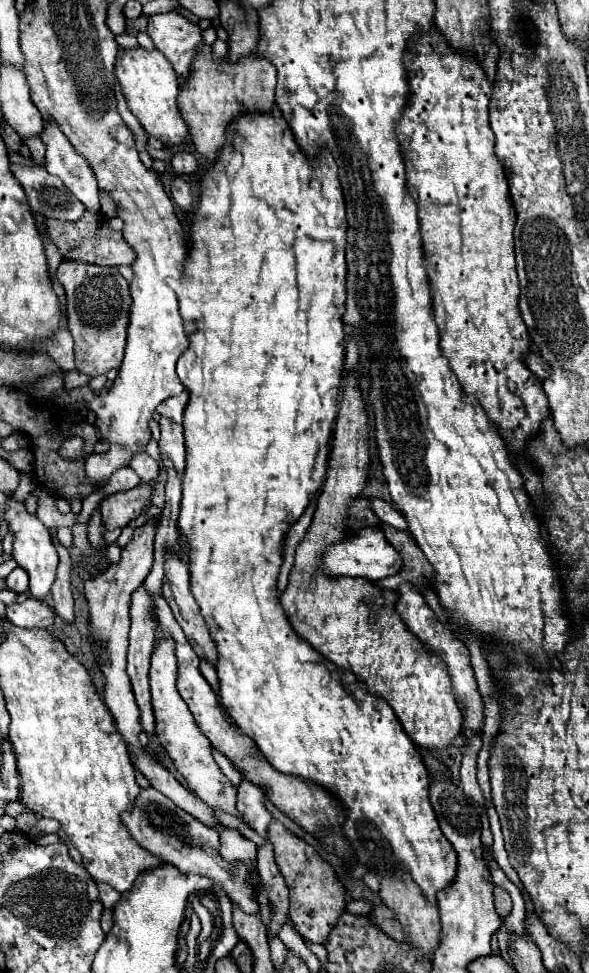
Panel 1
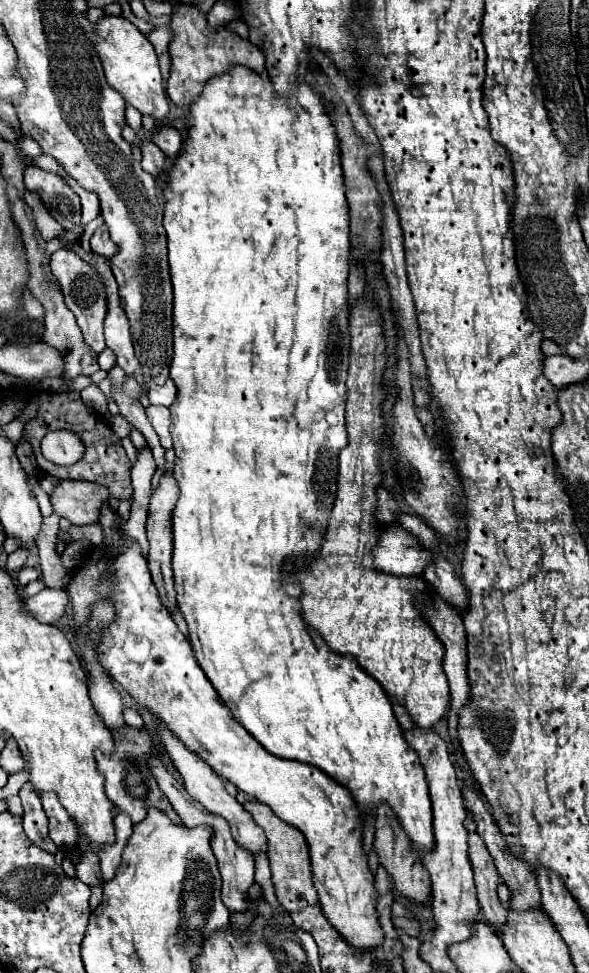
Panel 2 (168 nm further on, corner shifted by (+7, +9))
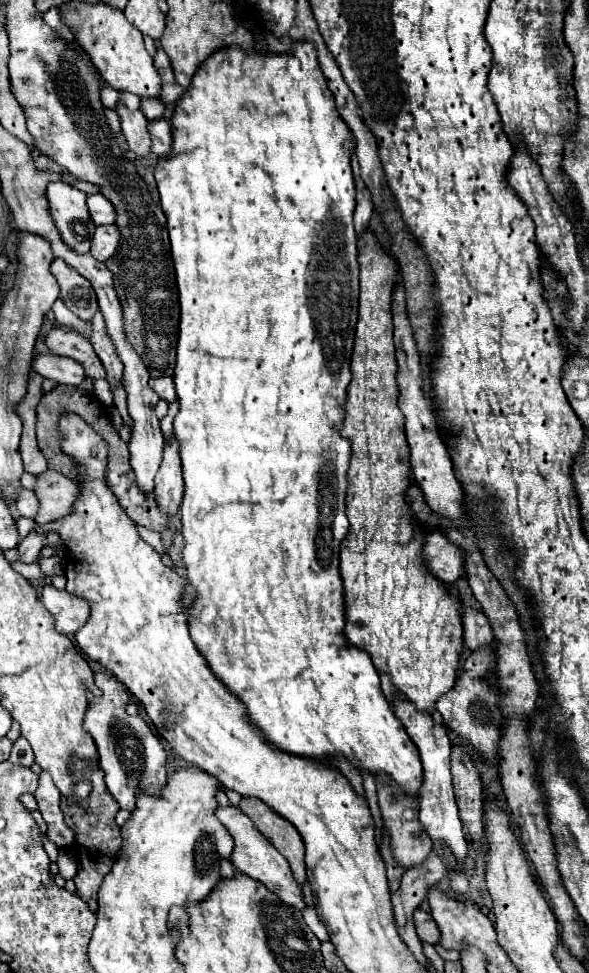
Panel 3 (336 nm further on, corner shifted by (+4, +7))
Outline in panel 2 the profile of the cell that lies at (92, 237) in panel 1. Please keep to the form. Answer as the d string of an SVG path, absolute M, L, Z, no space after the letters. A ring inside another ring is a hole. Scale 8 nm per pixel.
M105 224L95 230L95 234L91 238L91 250L93 250L93 254L101 254L101 256L107 256L107 258L111 258L117 252L117 244L109 238Z

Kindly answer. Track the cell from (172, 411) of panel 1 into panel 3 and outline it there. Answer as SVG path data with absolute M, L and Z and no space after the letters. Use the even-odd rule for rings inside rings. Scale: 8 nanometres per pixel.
M162 376L162 378L156 378L156 380L150 380L150 386L152 386L152 390L154 390L162 400L166 400L168 404L176 402L176 390L174 390L174 380L172 380L172 376Z

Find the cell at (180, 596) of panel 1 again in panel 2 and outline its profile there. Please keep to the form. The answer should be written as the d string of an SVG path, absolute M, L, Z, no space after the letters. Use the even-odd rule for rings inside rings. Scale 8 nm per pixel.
M163 474L159 480L157 490L151 494L149 502L149 518L147 518L147 536L149 536L149 570L153 576L153 582L159 590L163 606L173 612L177 608L177 598L175 598L175 588L173 588L173 572L171 572L171 554L173 554L173 508L177 504L177 480L173 474Z

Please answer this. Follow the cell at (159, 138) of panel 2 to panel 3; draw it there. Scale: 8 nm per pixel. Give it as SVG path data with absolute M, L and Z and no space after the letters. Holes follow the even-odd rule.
M154 120L148 124L152 134L152 152L158 156L168 156L172 152L172 126L168 120Z

